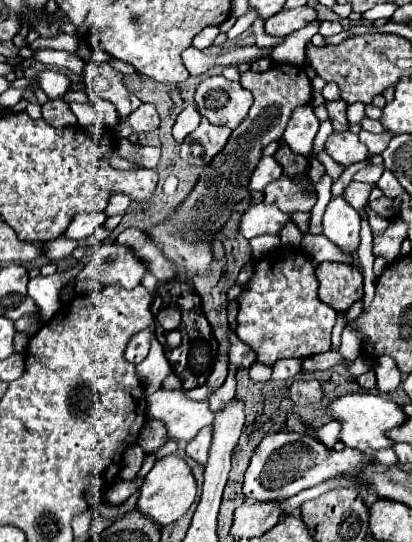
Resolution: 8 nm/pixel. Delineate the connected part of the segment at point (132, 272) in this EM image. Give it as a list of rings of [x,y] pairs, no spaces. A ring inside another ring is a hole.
[[[104,243],[96,247],[94,257],[90,263],[78,273],[78,277],[72,281],[72,285],[78,279],[90,277],[100,281],[102,285],[118,285],[124,289],[134,289],[140,285],[140,279],[148,271],[146,265],[142,265],[130,249],[122,249],[122,245],[116,243]]]

